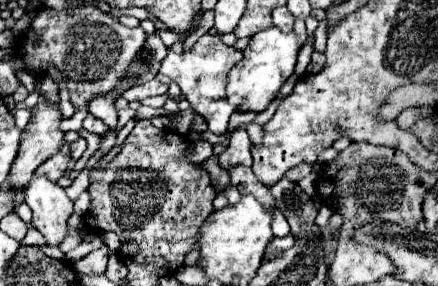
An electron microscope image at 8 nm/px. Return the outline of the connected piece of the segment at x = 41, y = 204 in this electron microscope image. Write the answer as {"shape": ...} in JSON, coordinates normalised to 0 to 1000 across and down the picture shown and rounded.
{"shape":[[[75,612],[53,654],[57,710],[75,738],[75,787],[98,815],[107,857],[135,857],[148,836],[153,766],[167,745],[167,703],[148,661],[112,633],[103,612]]]}

